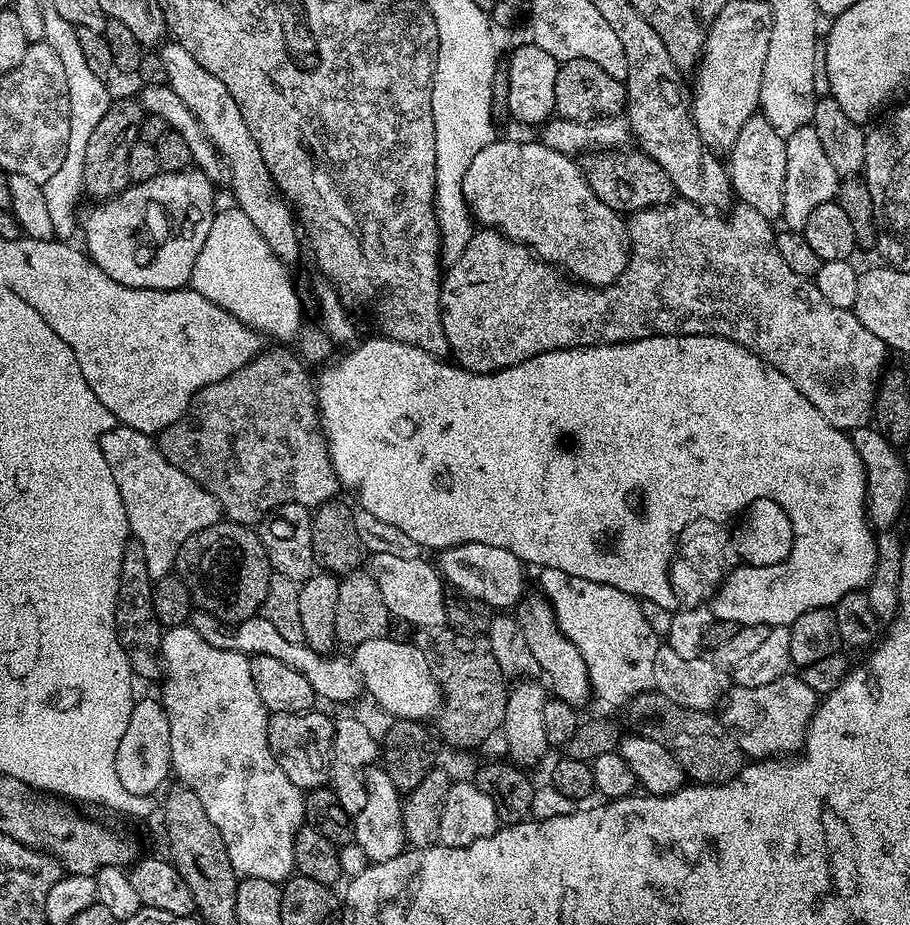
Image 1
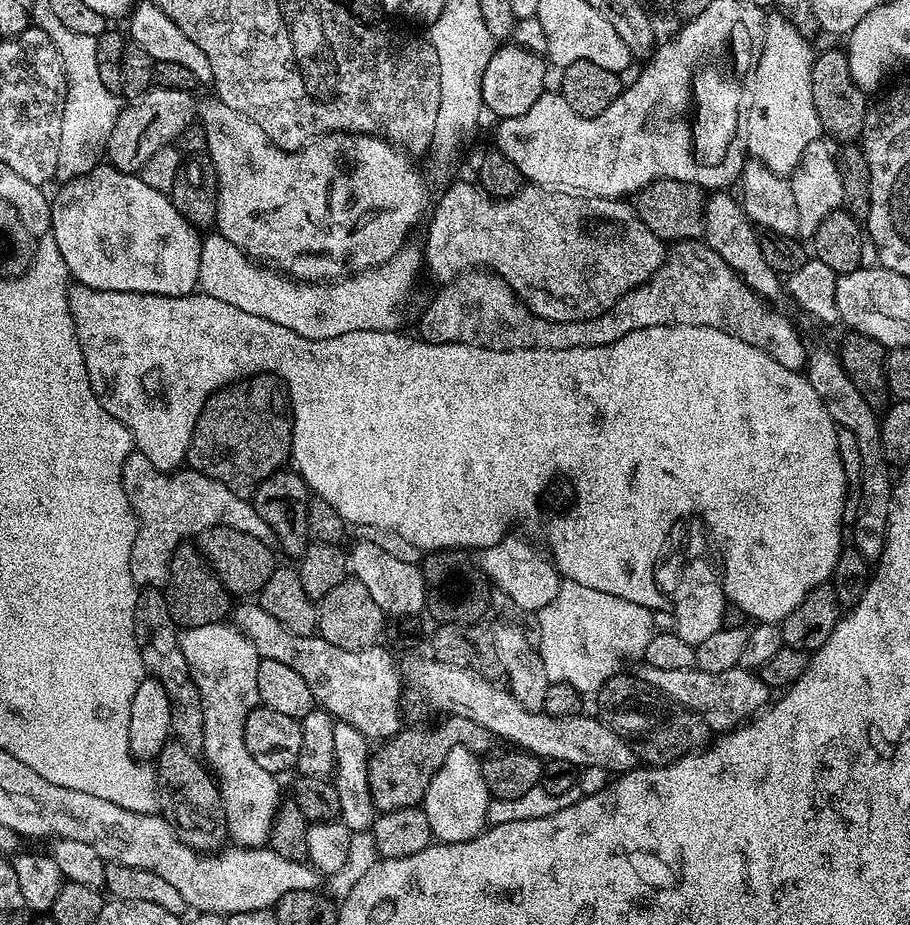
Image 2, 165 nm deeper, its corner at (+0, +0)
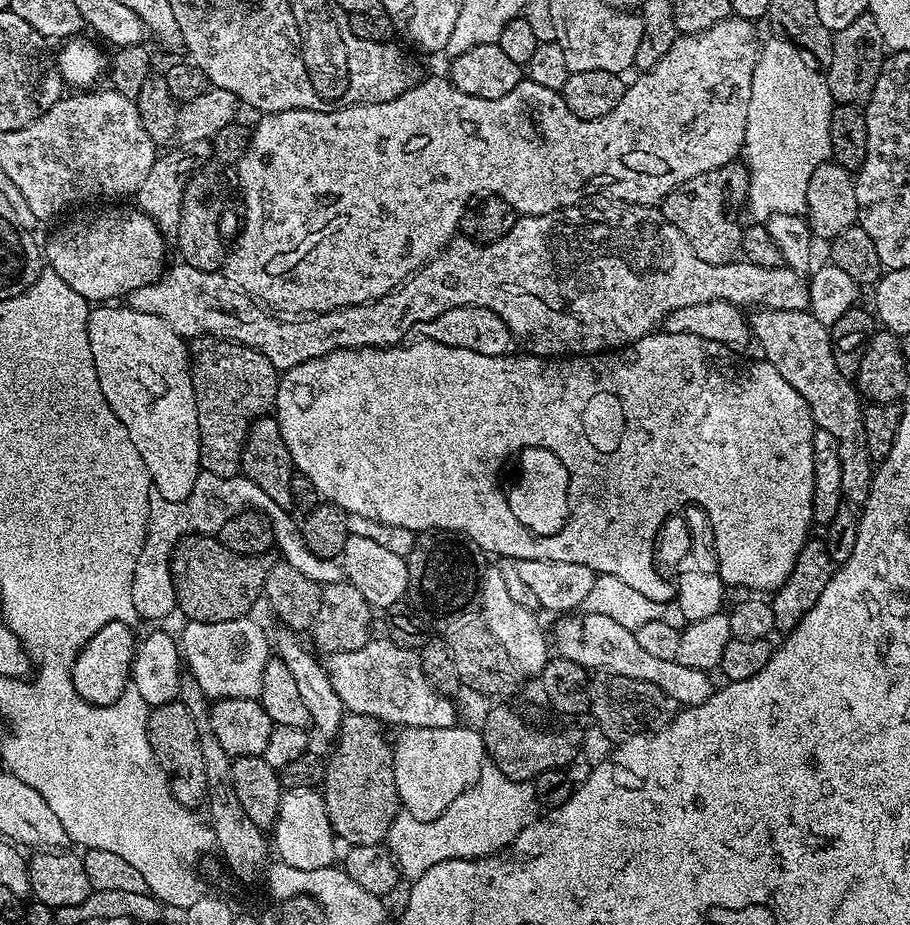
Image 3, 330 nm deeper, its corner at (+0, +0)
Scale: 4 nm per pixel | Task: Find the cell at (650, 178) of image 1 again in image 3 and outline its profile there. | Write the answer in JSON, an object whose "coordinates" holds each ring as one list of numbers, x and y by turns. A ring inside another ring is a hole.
{"coordinates":[[739,159,731,160,726,166,686,178,670,194,666,194,658,207,660,212,694,246,694,254,702,262,711,264,729,263,740,252,740,234,742,223,736,211,748,199,748,166]]}

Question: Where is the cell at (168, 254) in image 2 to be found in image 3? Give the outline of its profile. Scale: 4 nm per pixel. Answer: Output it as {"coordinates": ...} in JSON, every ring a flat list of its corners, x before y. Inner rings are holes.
{"coordinates":[[104,206,81,224,60,228,42,248,47,267,70,290,78,290,90,302,116,302,150,282,159,280,166,271,164,243,166,237,154,221,135,206]]}

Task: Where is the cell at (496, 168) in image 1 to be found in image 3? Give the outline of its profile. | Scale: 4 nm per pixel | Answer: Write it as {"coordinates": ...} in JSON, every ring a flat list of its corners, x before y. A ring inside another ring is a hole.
{"coordinates":[[623,202,612,206,616,208,604,209,584,207,585,206,569,206,567,208,559,208,557,212,551,212,550,214,520,216,514,222,514,226,510,226,510,234,506,234,502,238,498,238,489,244,480,244,476,240,468,239,468,237,463,234,457,234,453,236,452,241,444,247,443,250,437,252,424,267,419,268,419,270,417,270,413,276,409,276,399,288,395,288,393,292,387,292,382,298,371,300,369,304,355,304,354,306,346,306,345,308,335,308,329,312,308,314,303,318,281,318,279,315,269,311,265,305,246,295,242,289,236,288,231,284,230,281,225,278,223,271,207,272,206,270,198,270,194,266,190,266,183,262,176,262,173,268,171,265,159,280,150,282,138,290,129,292,126,297,126,304,127,307,133,308,134,310,142,310,142,314,154,314,158,318,162,318,182,337,191,338,191,336,208,335,204,337,215,338,216,340,228,340,232,344,250,346,250,350,258,350,262,354,266,354,266,358,270,358,270,362,277,370,287,370,294,366,302,366,302,362,310,362,311,360,317,360,323,356,329,356,330,353,337,352,343,348,397,347,397,345,407,337,404,335,406,335,411,328,412,331,419,329,422,322,430,322,434,318,446,314,446,310,454,310,462,306,482,306,483,308,494,310,494,314,498,314,498,318,502,318,502,322,506,322,506,326,512,332,513,337,515,337,519,343,521,340,521,342,528,347,525,349,527,349,531,355,547,356,549,358,595,356,597,352,610,352,622,349,626,345,634,343,638,338,648,336,650,333,657,331,657,329,663,325,666,317,674,310,682,310,682,306,698,306,698,302,725,300,744,310,748,310,751,304,760,304,756,306,759,306,761,309,773,308,774,310,798,310,799,312,803,312,808,308,808,303,810,302,808,280,805,279,801,273,795,272,793,268,787,266,782,268,754,266,743,258,726,264,702,262,702,258,698,258,698,254,694,254,694,246,690,246,690,242,686,242,682,230,678,230,678,226,666,222,666,218,660,212,659,207,645,206,643,204,625,204]]}

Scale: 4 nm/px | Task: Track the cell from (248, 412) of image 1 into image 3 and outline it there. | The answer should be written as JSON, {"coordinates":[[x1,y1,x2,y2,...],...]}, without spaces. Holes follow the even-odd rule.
{"coordinates":[[216,340,215,342,204,342,200,349,191,353,192,362,192,385,194,386,194,394,196,395,196,417,198,418,198,430,200,431,200,467,210,474,218,474,219,476,235,476,240,472,240,455,244,449,244,443,248,437,248,432,252,428,252,423,260,416,269,415,276,407,276,398,282,392,282,376,281,373,270,362,270,358,266,358,266,354,262,354,258,350,250,350,250,346,242,346,241,344,232,344,228,340]]}

